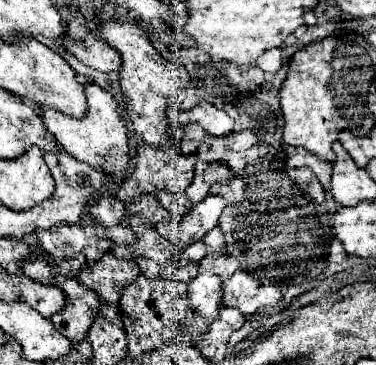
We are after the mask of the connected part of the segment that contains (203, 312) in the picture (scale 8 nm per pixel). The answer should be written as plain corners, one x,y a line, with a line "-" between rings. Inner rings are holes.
200,272
188,284
190,308
208,322
218,318
218,310
220,310
218,306
222,300
220,284
222,284
220,276
212,274
212,272

